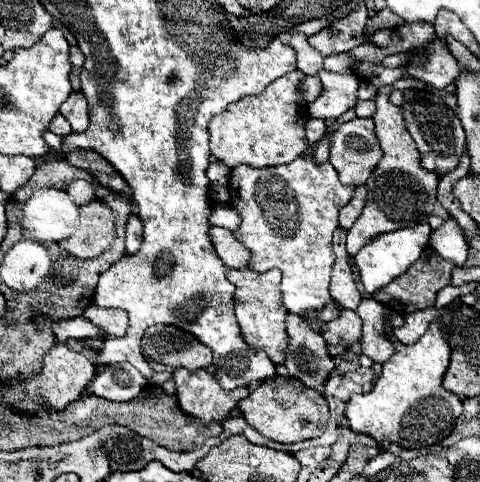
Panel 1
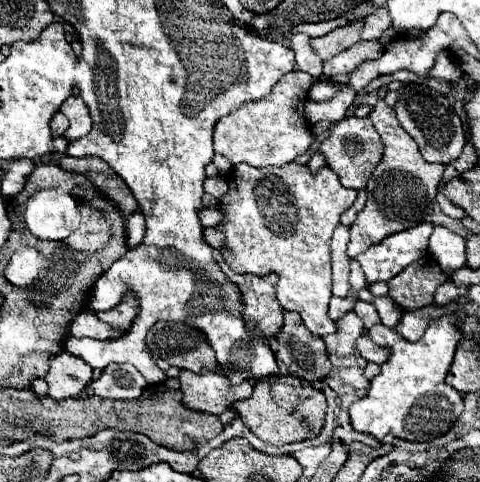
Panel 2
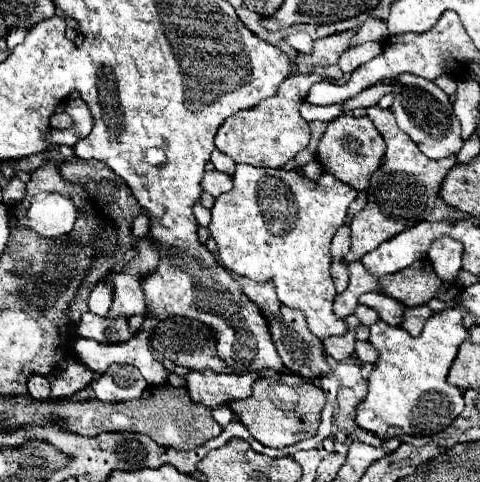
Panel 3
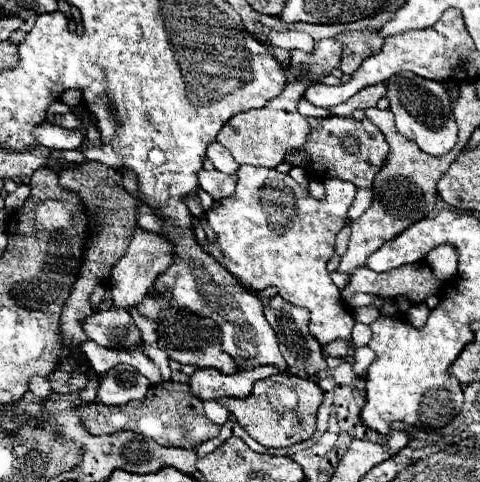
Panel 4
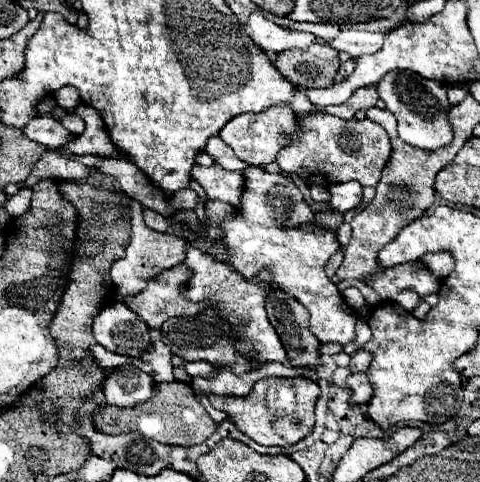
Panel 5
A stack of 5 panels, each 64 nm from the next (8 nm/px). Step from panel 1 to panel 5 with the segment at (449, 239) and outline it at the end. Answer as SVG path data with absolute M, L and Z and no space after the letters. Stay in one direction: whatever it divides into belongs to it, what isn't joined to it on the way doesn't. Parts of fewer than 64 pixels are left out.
M432 252L432 254L424 254L420 258L420 262L440 280L444 280L452 270L454 270L454 258L446 252Z

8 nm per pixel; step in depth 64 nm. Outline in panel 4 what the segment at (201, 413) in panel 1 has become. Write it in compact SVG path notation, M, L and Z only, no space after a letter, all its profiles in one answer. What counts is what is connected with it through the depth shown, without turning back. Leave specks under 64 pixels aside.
M260 366L246 372L236 374L222 374L214 368L196 370L190 376L192 394L200 400L220 400L220 398L246 398L252 392L252 386L260 378L268 378L278 374L280 370L272 366Z

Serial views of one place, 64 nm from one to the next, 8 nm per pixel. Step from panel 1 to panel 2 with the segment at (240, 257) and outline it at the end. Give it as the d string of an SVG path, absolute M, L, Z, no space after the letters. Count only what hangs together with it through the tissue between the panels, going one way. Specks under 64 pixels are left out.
M206 228L204 230L204 236L206 236L206 242L216 248L216 250L222 250L224 248L224 234L218 230L218 228Z

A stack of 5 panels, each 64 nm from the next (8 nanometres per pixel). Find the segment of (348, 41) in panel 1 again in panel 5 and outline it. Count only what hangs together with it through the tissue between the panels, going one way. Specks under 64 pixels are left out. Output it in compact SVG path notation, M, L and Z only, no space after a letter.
M314 42L308 50L292 48L280 52L272 62L296 88L328 88L338 72L338 52L322 42Z

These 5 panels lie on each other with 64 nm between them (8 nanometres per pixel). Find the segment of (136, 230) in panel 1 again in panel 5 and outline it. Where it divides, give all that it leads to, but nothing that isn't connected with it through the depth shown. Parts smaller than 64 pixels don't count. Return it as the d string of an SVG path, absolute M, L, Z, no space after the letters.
M144 210L144 224L156 232L166 232L168 228L168 220L154 210Z

